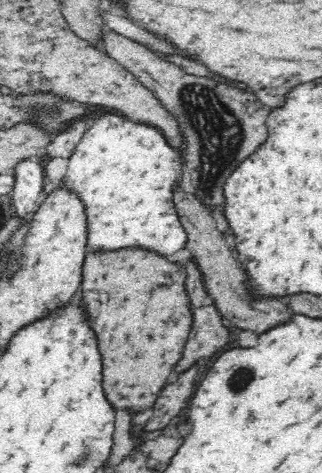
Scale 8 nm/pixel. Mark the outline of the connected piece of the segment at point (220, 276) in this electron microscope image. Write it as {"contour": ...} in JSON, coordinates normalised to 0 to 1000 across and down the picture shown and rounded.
{"contour":[[[540,376],[528,393],[543,448],[556,474],[581,497],[571,526],[590,533],[590,545],[575,554],[602,558],[618,581],[630,590],[630,607],[652,630],[665,634],[665,647],[696,674],[717,677],[720,685],[745,696],[764,696],[807,710],[823,702],[845,700],[870,685],[907,681],[916,660],[888,641],[863,632],[839,632],[832,638],[773,638],[755,626],[758,569],[720,526],[711,490],[683,490],[671,461],[658,457],[658,436],[634,416],[612,408],[578,408],[556,391],[559,378]]]}

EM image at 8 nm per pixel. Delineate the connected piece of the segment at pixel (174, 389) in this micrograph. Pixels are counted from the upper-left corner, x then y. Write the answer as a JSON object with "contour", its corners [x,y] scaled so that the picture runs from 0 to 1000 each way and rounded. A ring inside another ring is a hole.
{"contour":[[[609,776],[590,786],[571,786],[540,812],[528,812],[522,820],[497,829],[497,841],[484,846],[472,863],[472,879],[447,896],[447,913],[509,909],[565,867],[581,863],[596,829],[602,829],[609,789]]]}

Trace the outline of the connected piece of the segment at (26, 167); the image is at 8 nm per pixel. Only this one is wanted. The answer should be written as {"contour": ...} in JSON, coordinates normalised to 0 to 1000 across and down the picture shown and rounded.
{"contour":[[[87,332],[62,334],[37,359],[43,393],[34,410],[56,455],[75,465],[78,457],[106,452],[112,425],[137,397],[137,366],[124,342],[106,342]]]}

